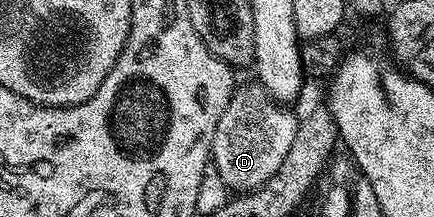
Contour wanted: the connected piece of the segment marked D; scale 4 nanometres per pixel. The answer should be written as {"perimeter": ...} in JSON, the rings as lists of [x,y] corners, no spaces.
{"perimeter":[[[257,84],[239,87],[220,116],[211,146],[212,164],[229,191],[243,194],[257,190],[278,170],[296,136],[299,117],[277,103]]]}

